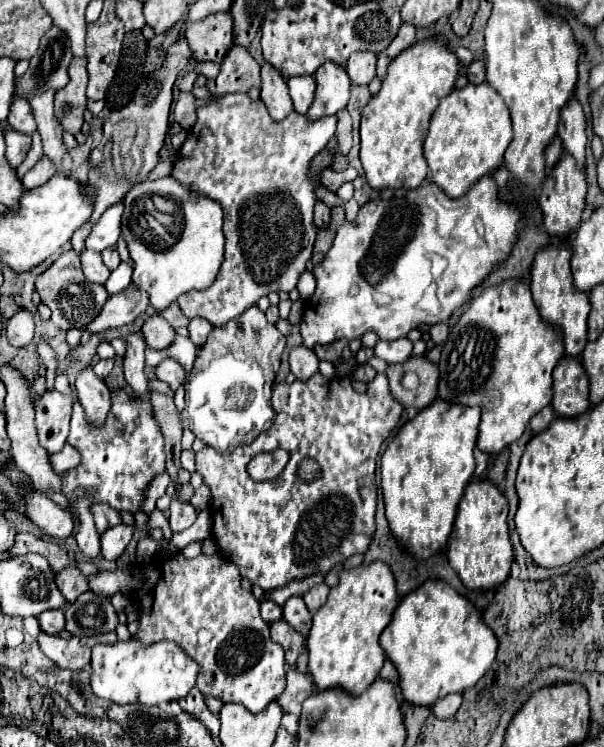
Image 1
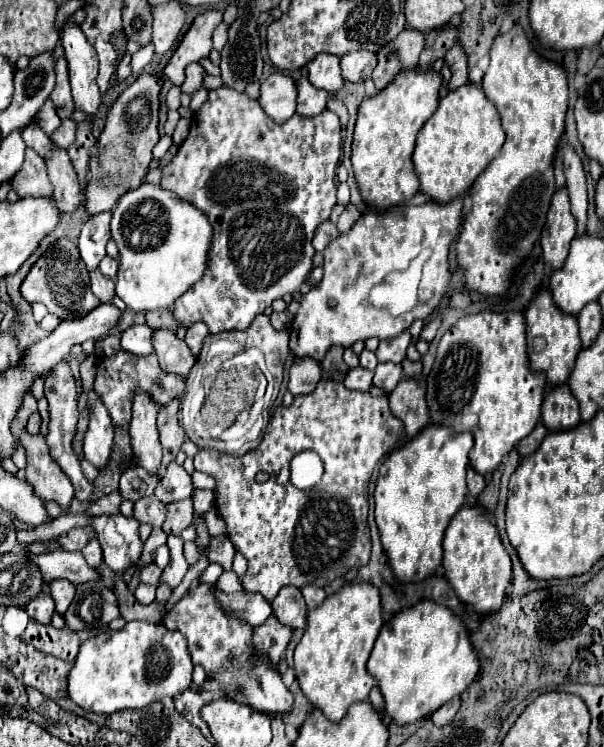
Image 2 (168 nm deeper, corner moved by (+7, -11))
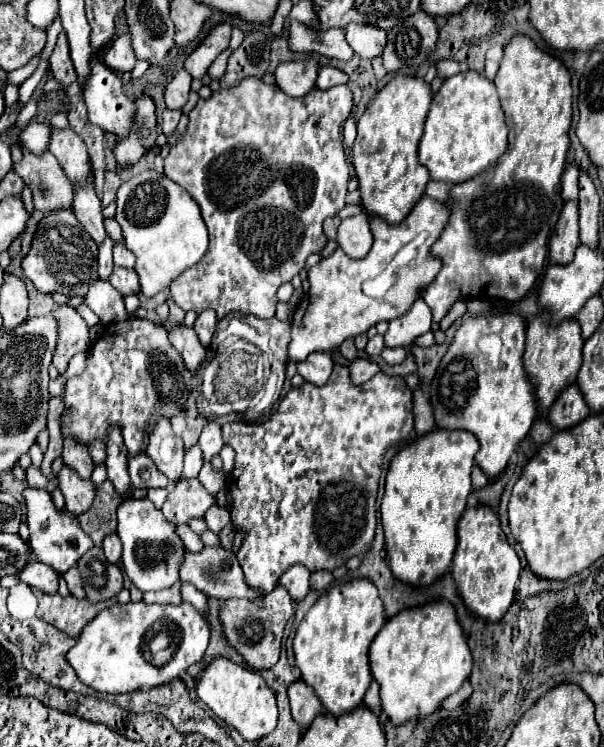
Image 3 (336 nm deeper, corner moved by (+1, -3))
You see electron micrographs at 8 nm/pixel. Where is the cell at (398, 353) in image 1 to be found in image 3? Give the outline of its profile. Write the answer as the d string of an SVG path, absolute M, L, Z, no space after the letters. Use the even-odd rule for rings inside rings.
M417 300L407 314L389 322L385 334L387 348L409 348L415 340L431 330L431 312L423 300Z

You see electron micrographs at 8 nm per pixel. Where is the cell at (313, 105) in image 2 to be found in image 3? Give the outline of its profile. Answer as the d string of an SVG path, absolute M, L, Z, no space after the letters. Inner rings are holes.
M321 68L315 86L319 90L327 90L327 88L333 88L333 86L339 86L339 84L347 84L347 80L349 80L347 74L343 74L337 68Z

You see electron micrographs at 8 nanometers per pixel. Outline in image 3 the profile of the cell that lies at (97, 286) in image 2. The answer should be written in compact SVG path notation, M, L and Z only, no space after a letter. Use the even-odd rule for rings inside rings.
M113 268L111 276L109 276L109 284L119 290L123 296L129 296L129 294L139 294L139 276L133 272L133 270L127 270L127 268Z

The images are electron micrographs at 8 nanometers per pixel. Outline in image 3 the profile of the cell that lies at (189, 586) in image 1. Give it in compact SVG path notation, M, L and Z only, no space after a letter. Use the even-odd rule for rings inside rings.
M295 680L293 684L289 684L287 696L291 706L291 716L303 726L303 730L309 728L315 716L323 714L323 706L319 698L311 688L307 688L307 684L303 684L303 680Z

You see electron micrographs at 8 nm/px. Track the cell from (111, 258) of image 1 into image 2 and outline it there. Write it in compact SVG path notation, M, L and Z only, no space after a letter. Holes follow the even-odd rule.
M105 256L103 260L101 260L101 264L99 264L99 270L105 274L105 276L109 276L109 278L117 278L117 268L119 268L119 262L117 260L113 260L113 258L109 258L109 256Z

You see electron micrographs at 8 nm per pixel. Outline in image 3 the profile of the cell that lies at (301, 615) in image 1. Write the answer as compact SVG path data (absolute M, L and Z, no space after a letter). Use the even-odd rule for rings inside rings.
M295 564L293 568L289 568L281 578L279 578L279 584L289 592L289 596L295 600L295 602L301 602L305 600L305 596L309 594L311 590L311 584L309 584L309 572L307 568L303 568L301 564Z

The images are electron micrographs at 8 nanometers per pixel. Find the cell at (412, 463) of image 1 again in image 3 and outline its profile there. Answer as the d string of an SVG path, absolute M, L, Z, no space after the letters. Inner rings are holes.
M435 428L393 456L381 500L381 524L385 530L389 566L397 580L411 586L429 586L449 570L457 546L457 520L461 518L471 492L471 468L477 450L479 442L471 432L447 432L443 428Z

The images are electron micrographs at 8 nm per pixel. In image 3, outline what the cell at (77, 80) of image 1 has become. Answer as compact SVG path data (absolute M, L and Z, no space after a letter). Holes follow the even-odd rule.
M65 32L59 34L59 40L57 40L57 46L49 58L49 64L51 64L51 72L53 76L63 84L63 86L69 86L73 82L77 82L77 72L73 68L73 62L71 62L71 56L69 56L69 44L67 44L67 36Z

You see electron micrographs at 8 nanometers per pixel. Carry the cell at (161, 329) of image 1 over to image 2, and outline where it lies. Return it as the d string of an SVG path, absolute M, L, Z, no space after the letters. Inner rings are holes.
M155 330L153 334L155 354L159 356L159 366L165 372L187 376L191 366L195 364L195 356L191 354L185 340L179 340L171 330Z

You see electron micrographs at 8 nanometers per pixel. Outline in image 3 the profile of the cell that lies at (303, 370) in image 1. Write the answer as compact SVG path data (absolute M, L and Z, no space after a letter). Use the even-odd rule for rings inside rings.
M313 352L307 360L297 362L297 372L303 376L305 382L315 386L323 386L333 370L333 360L327 352Z

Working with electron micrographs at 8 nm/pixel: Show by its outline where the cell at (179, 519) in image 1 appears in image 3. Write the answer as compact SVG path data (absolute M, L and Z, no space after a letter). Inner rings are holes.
M197 478L179 480L169 492L161 512L171 524L185 524L189 518L203 518L215 504L215 498L203 490Z

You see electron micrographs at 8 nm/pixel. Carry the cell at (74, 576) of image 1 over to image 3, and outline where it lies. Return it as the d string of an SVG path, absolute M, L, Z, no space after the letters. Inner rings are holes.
M71 568L71 570L67 570L67 572L63 574L63 578L65 578L67 586L69 586L71 596L75 596L77 600L83 600L83 598L85 598L85 592L83 592L83 580L81 580L81 576L79 576L79 570L77 570L77 568Z

